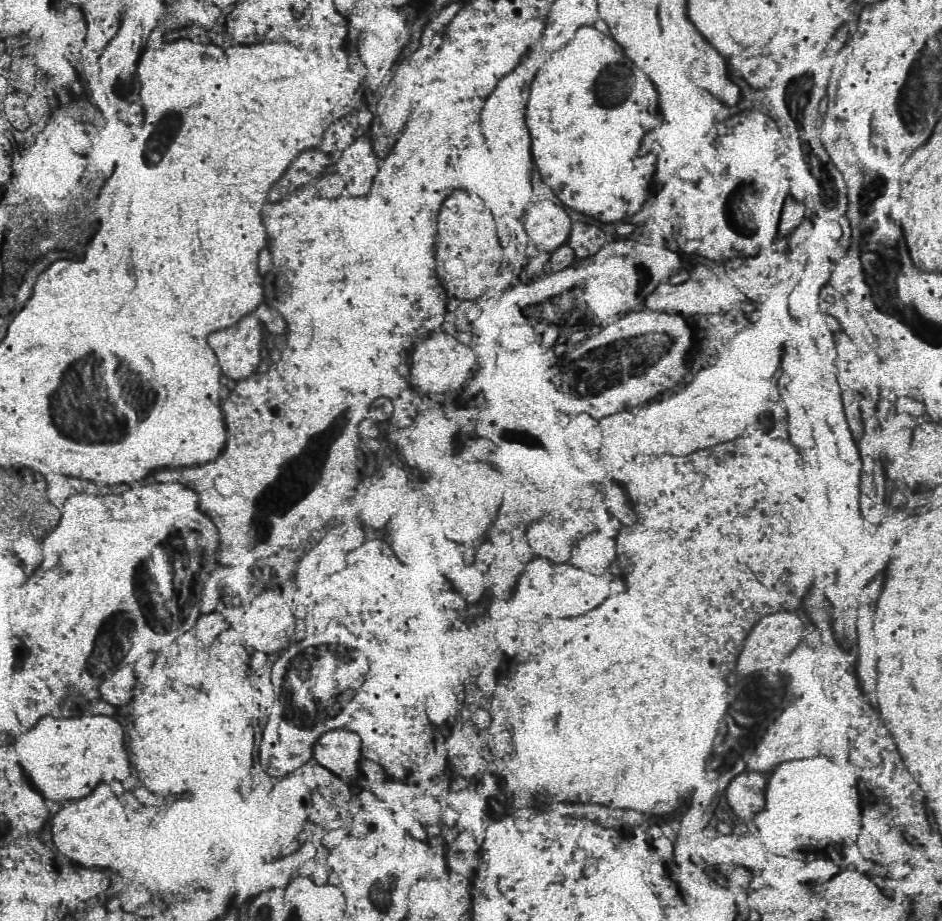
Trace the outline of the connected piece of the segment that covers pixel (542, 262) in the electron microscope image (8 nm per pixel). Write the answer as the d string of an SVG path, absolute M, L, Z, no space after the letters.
M539 252L535 258L531 258L531 260L523 266L523 270L519 272L519 280L521 280L521 282L531 282L531 280L535 278L535 274L539 274L539 272L545 270L545 266L547 266L547 254Z

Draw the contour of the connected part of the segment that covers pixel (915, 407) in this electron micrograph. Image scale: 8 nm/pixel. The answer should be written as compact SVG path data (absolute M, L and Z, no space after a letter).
M899 398L897 412L913 416L913 418L919 418L919 416L923 416L923 404L917 402L917 400L913 400L913 398Z

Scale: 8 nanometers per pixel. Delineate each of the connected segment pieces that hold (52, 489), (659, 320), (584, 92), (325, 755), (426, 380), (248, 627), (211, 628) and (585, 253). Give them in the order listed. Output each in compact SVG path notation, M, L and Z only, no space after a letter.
M49 484L49 498L51 498L51 502L57 506L57 508L61 508L61 504L73 494L75 490L73 488L69 488L69 486L65 486L65 484Z
M635 310L625 314L621 320L613 322L599 334L587 338L585 342L571 346L557 362L549 368L549 400L563 414L589 414L597 420L617 414L621 410L631 410L643 402L655 398L663 390L673 388L685 374L685 352L689 348L689 328L679 314L663 314L653 310Z
M581 26L573 42L559 48L541 64L529 93L525 126L531 134L535 168L559 202L603 224L621 224L625 218L637 214L647 200L647 182L655 170L653 154L637 154L641 136L659 122L653 82L623 56L617 42L601 36L593 26Z
M331 730L315 742L315 764L341 780L355 780L359 758L359 736L353 732Z
M431 334L415 346L411 360L413 360L411 368L413 380L423 392L457 394L475 366L475 352L471 350L471 346L461 344L449 334Z
M263 590L243 616L243 644L261 652L275 652L289 646L295 634L295 616L279 590Z
M213 612L213 614L201 616L193 628L195 638L199 642L199 648L209 648L225 628L229 628L229 624L225 622L225 618L221 614Z
M573 222L567 238L567 246L573 250L575 258L589 258L597 254L601 246L605 246L605 234L595 226Z

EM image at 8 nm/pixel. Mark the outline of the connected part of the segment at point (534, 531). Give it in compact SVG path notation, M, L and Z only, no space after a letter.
M537 520L527 526L527 542L537 556L553 562L567 562L573 550L571 538L563 532L559 522Z

